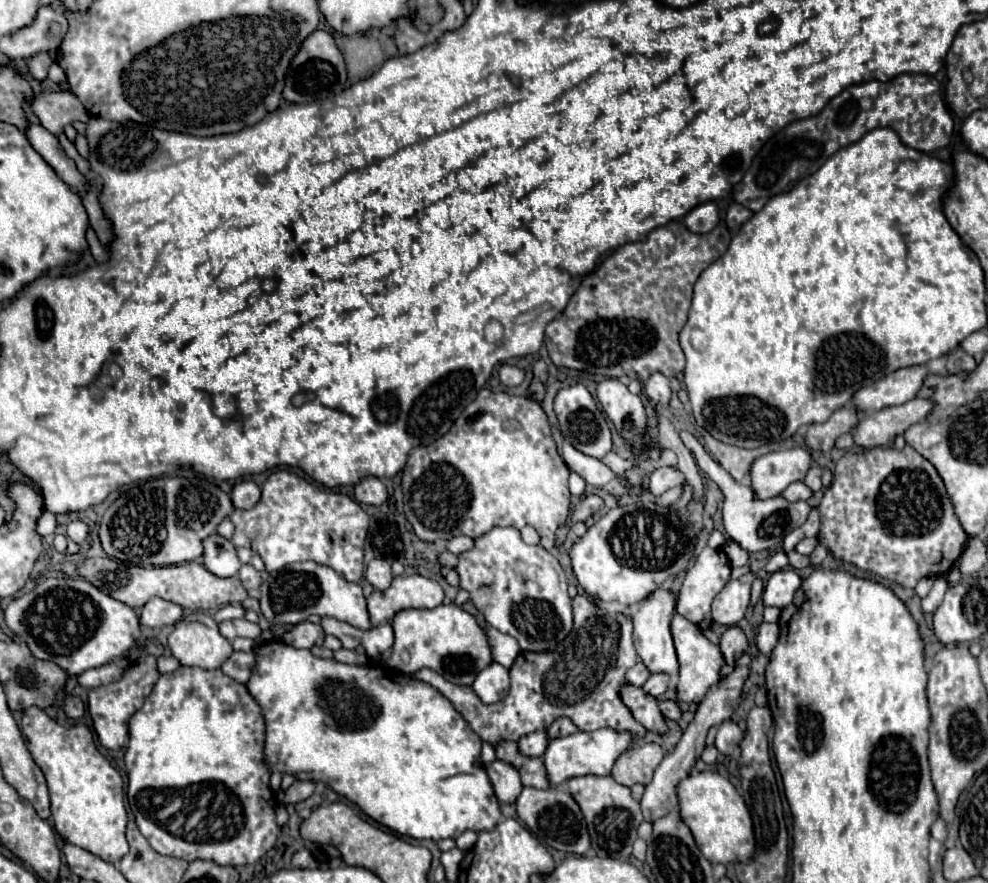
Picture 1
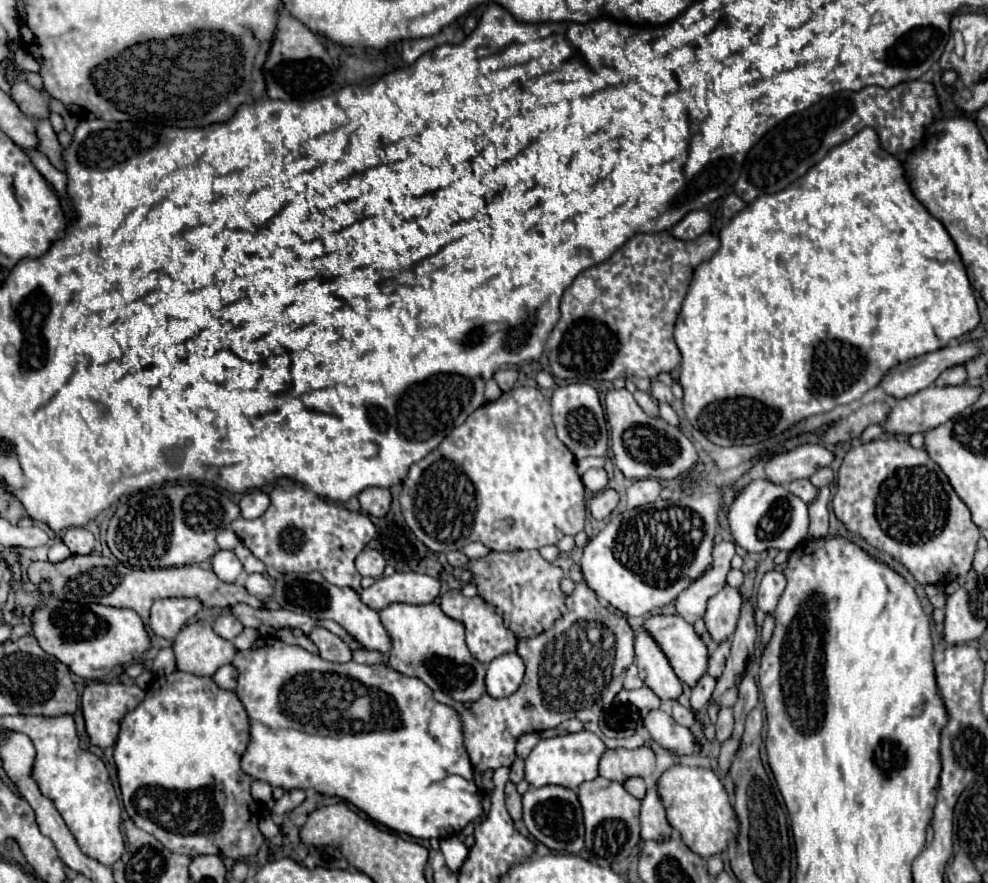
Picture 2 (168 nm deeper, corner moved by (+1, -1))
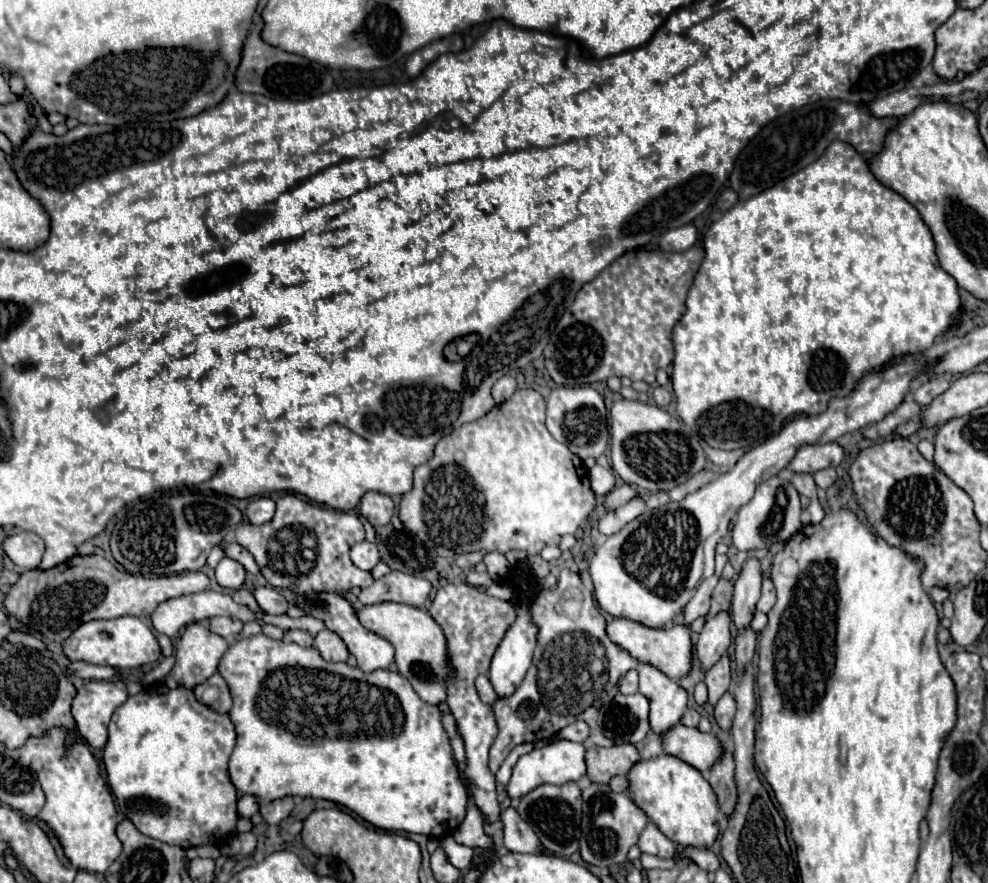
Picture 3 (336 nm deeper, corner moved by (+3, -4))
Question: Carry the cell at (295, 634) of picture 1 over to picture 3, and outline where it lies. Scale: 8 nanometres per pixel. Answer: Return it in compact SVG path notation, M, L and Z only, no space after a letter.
M322 629L314 637L314 647L320 651L324 661L348 661L348 649L344 641L328 629Z

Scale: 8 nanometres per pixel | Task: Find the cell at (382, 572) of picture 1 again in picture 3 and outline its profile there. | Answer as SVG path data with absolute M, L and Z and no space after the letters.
M362 541L360 545L354 545L350 549L350 559L352 563L362 569L362 571L372 571L376 567L376 563L380 561L380 555L378 555L378 549L374 543L368 543L368 541Z

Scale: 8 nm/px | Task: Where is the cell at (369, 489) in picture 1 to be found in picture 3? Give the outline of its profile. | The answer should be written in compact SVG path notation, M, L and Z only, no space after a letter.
M366 493L360 501L360 513L374 525L386 525L392 517L392 511L394 511L394 503L388 495L382 495L382 493Z

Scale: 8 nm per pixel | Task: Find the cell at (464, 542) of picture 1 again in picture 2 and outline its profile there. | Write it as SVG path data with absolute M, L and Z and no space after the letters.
M472 542L472 544L468 544L462 552L464 552L470 560L478 560L478 558L484 558L486 554L490 554L490 548L484 546L482 542Z

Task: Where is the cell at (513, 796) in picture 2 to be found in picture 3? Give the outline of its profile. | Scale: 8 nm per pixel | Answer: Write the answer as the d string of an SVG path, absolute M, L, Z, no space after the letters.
M508 807L502 815L504 825L504 845L514 853L538 853L540 841L532 827L518 815L514 807Z

